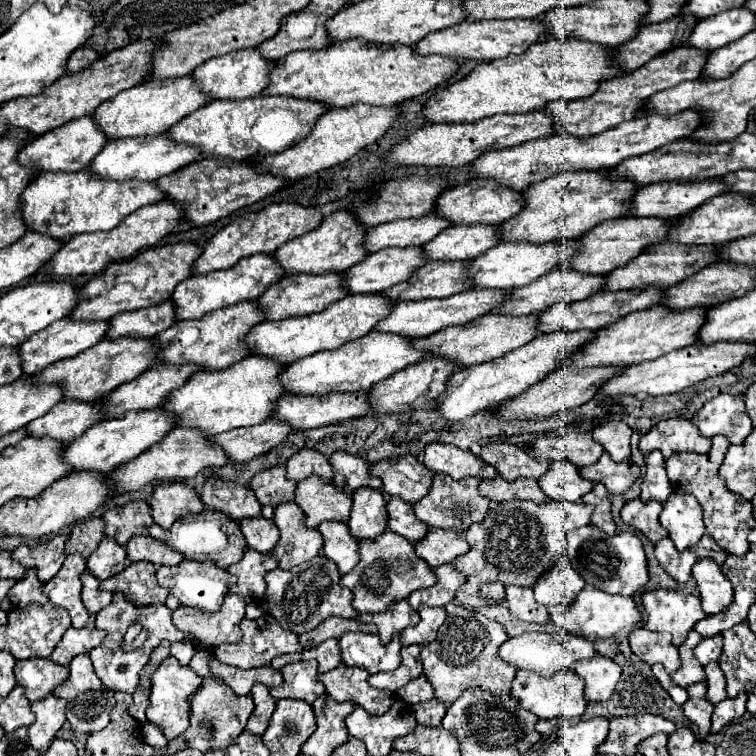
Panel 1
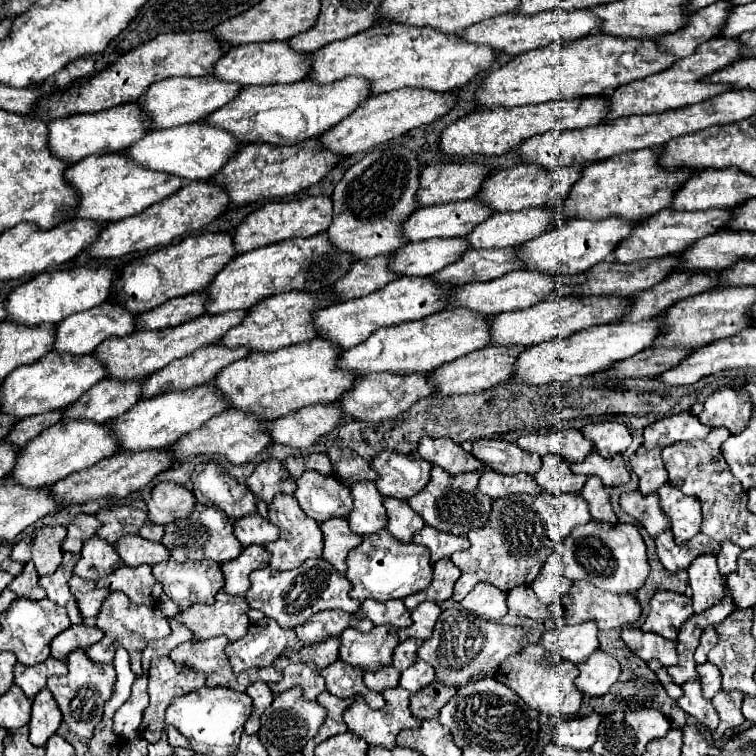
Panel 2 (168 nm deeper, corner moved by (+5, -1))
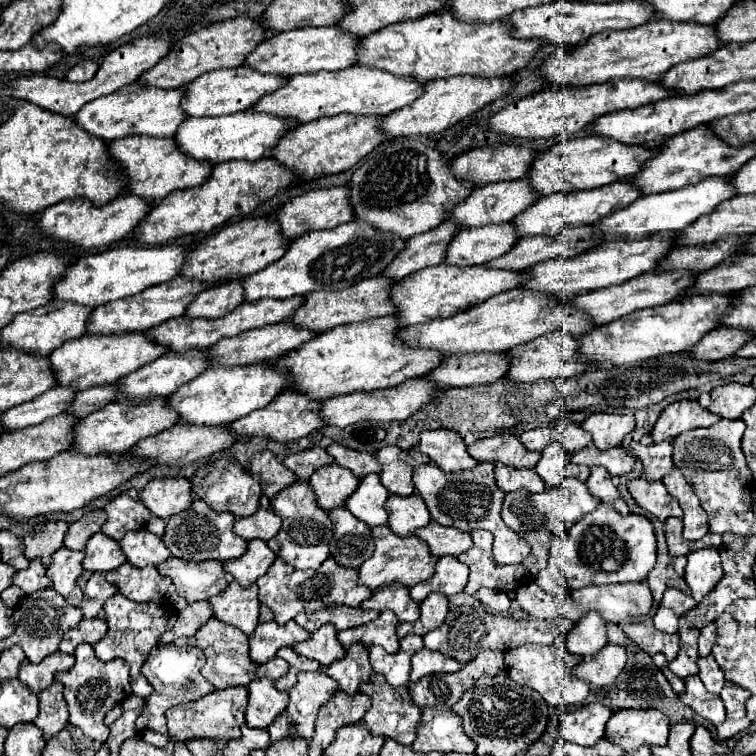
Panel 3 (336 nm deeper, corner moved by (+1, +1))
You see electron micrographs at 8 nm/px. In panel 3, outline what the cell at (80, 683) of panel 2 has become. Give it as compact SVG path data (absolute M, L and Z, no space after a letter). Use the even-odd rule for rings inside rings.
M79 644L75 650L75 666L69 672L61 672L55 676L65 686L65 700L69 704L69 722L83 730L85 736L105 742L109 736L109 728L103 724L105 712L109 712L117 702L131 694L129 686L129 668L121 658L111 662L97 660L93 646Z

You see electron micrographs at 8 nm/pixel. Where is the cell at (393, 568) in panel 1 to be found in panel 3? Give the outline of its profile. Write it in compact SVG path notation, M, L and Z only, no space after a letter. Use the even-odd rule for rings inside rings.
M379 526L371 530L373 540L375 540L375 552L369 560L365 560L365 564L359 568L359 584L367 586L369 590L379 590L383 586L389 584L405 584L407 588L425 582L433 576L435 572L435 564L437 558L431 556L427 544L423 544L423 540L419 540L417 536L409 536L409 538L401 538L395 532L391 532L389 526Z

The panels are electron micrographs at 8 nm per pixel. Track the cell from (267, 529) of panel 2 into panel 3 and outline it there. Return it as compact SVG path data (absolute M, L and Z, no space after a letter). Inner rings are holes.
M259 508L255 514L251 516L243 516L235 522L233 526L233 532L237 536L241 536L243 540L253 540L253 538L259 538L259 540L271 540L277 532L281 530L281 520L275 512L271 510L263 510Z

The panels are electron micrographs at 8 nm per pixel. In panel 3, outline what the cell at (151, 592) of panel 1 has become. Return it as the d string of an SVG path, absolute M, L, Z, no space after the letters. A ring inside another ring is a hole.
M129 562L107 572L105 578L111 584L115 584L119 588L119 592L125 594L133 602L149 602L149 600L163 598L171 584L171 580L159 576L157 568L153 568L153 566L135 568Z

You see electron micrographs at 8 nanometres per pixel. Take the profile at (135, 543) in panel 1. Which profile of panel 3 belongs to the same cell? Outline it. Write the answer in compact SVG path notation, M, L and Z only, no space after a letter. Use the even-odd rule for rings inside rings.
M145 528L127 532L119 544L121 544L121 550L125 552L129 564L133 564L137 568L149 566L149 564L157 566L171 556L171 552L167 552L167 546L163 544L163 540L159 536L153 536Z

